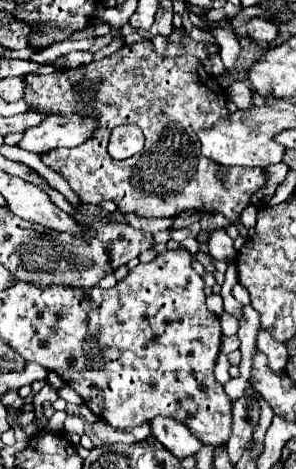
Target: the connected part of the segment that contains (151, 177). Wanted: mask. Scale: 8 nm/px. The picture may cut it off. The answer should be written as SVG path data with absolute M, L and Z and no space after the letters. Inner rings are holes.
M141 40L131 46L123 46L119 52L91 62L87 66L77 68L75 72L67 74L47 74L47 76L25 76L25 96L23 100L31 106L31 110L47 112L47 114L61 114L61 112L77 112L87 116L97 116L99 128L95 136L89 138L85 144L75 148L58 148L41 156L43 164L53 168L69 182L69 186L77 192L81 202L99 204L103 200L113 200L123 214L133 212L143 218L173 218L187 210L197 212L219 212L237 226L239 234L247 238L247 228L239 224L239 216L245 206L249 206L251 194L265 184L265 174L261 168L229 168L211 162L201 154L201 144L197 138L197 130L213 126L221 120L227 112L225 108L225 94L219 88L217 80L209 76L201 60L195 56L175 56L163 58L153 50L149 40ZM121 124L137 124L145 132L145 148L129 160L113 160L107 154L109 132Z

